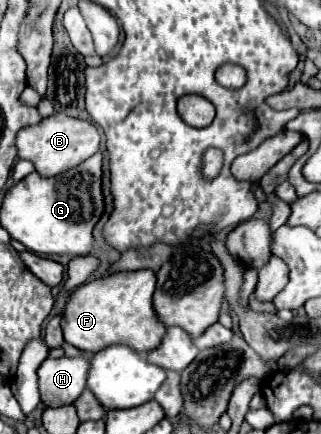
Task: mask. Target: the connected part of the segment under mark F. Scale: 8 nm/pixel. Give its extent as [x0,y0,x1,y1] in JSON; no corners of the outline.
[62,269,166,355]

